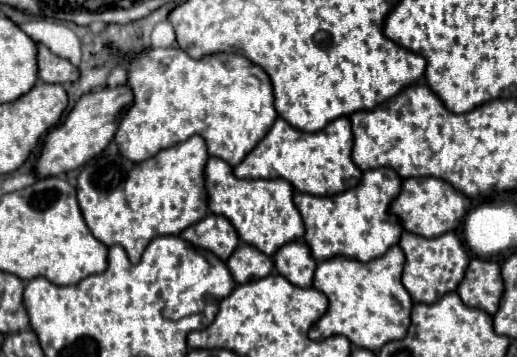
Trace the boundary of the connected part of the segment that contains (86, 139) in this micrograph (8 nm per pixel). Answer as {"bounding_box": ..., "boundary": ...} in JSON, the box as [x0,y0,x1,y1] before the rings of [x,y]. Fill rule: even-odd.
{"bounding_box":[35,84,133,178],"boundary":[[[121,84],[115,88],[99,88],[99,90],[93,90],[85,96],[81,96],[81,100],[75,104],[75,108],[67,114],[65,122],[55,126],[47,134],[35,172],[41,178],[59,176],[59,174],[65,174],[69,170],[83,166],[85,162],[89,162],[91,158],[101,154],[113,140],[117,126],[119,126],[123,114],[127,112],[127,108],[131,106],[131,102],[133,102],[133,92],[127,84]]]}

